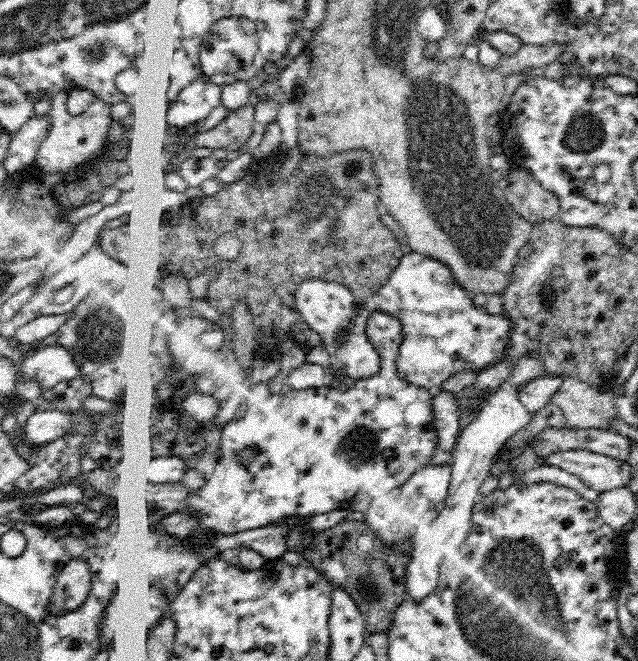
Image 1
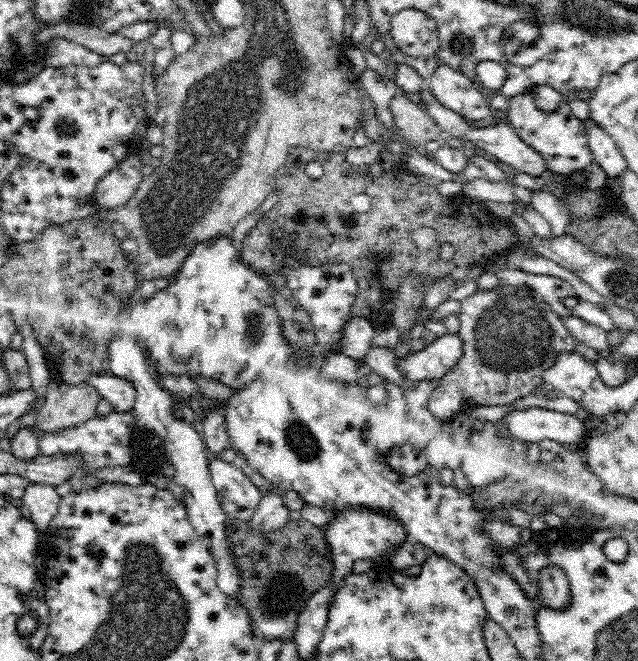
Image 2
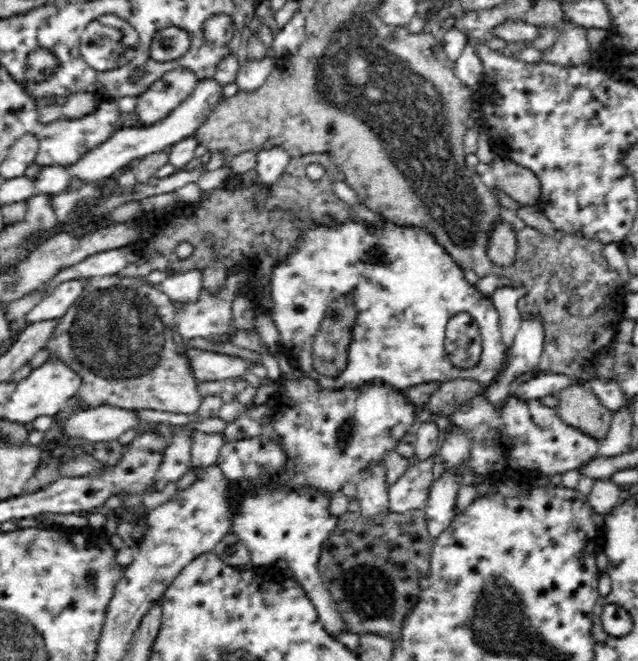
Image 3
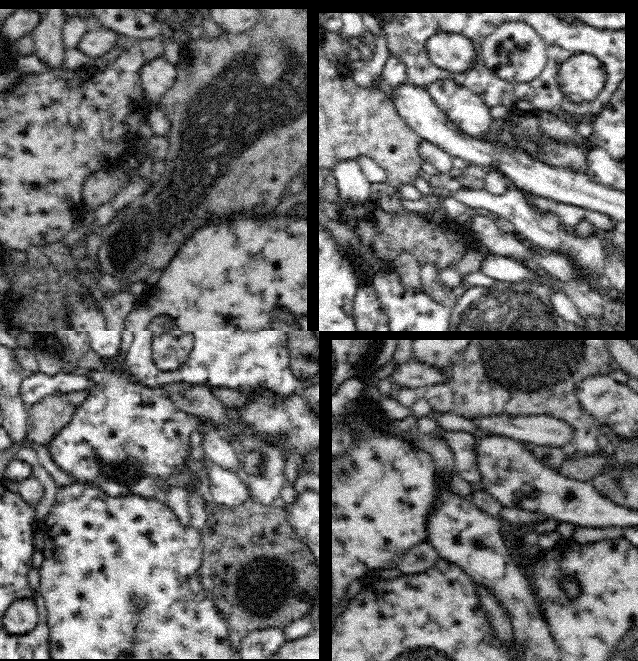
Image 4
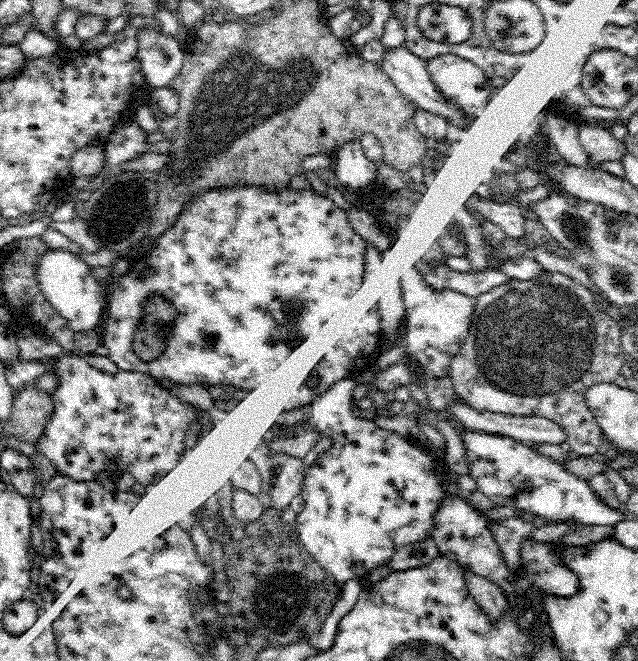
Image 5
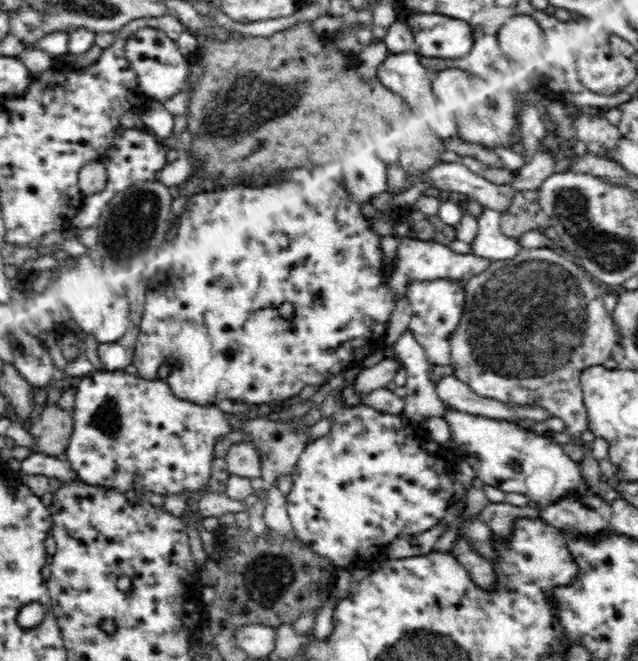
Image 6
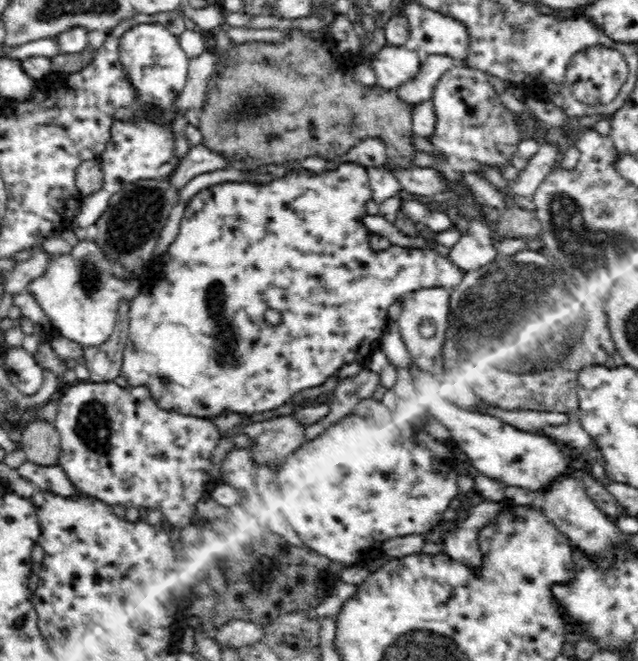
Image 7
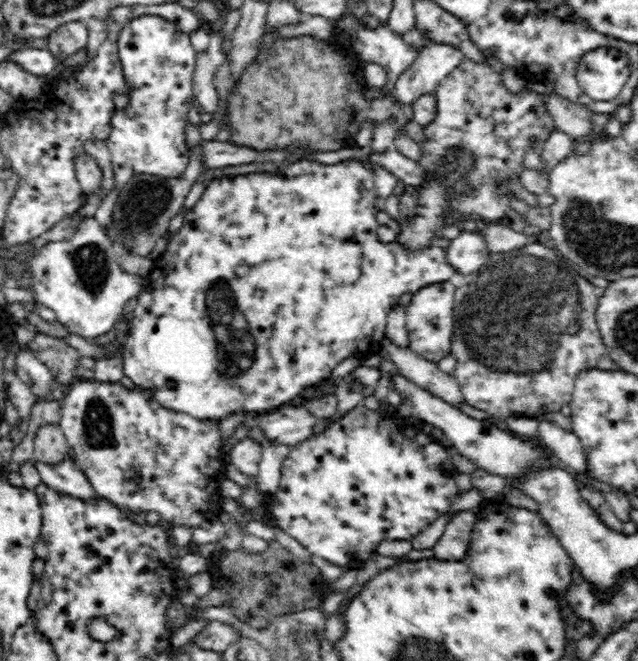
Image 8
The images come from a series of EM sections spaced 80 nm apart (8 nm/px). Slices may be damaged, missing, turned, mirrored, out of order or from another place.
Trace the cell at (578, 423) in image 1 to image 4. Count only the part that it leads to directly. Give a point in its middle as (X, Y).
(47, 417)

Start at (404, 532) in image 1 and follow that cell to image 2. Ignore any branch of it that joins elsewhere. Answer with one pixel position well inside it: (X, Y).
(273, 514)

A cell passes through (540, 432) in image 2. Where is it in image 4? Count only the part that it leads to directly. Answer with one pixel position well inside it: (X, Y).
(547, 430)

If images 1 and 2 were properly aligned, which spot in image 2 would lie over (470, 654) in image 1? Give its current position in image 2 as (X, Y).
(182, 659)

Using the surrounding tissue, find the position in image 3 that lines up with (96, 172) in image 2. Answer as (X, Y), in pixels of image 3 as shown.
(533, 174)

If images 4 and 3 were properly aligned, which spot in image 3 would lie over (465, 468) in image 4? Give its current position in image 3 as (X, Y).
(184, 459)

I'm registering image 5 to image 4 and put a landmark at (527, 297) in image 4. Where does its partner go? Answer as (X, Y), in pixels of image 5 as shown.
(558, 301)

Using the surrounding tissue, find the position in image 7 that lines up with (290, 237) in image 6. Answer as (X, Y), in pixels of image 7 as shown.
(277, 245)

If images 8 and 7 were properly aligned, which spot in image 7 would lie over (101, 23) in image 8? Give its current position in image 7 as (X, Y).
(95, 27)

